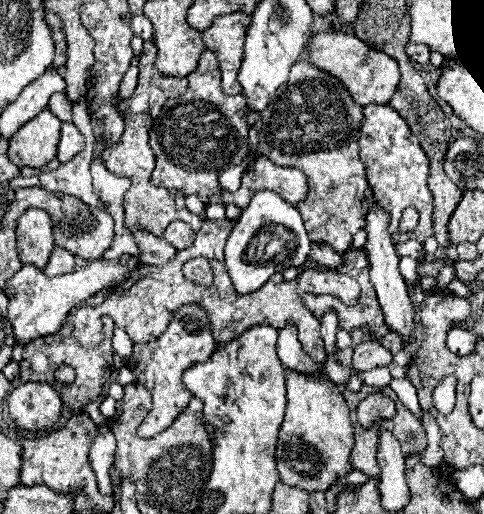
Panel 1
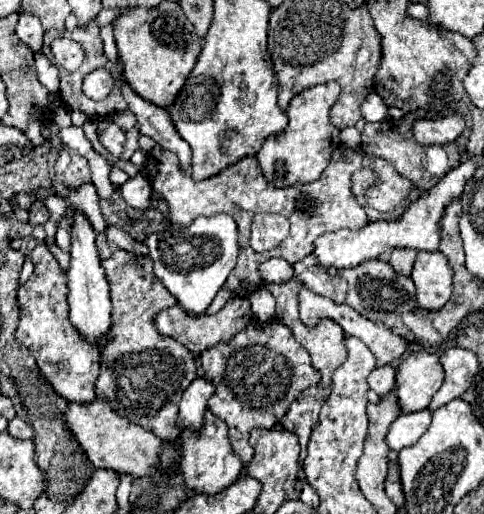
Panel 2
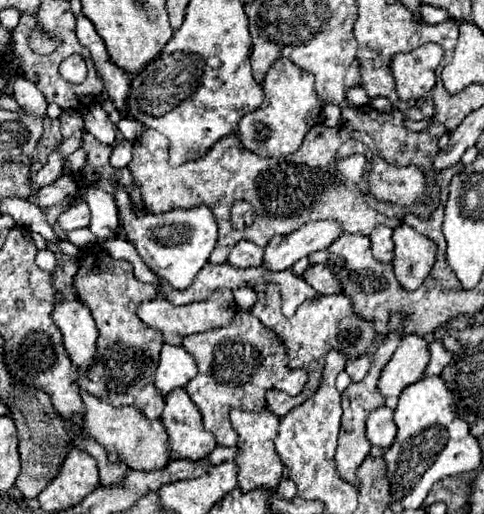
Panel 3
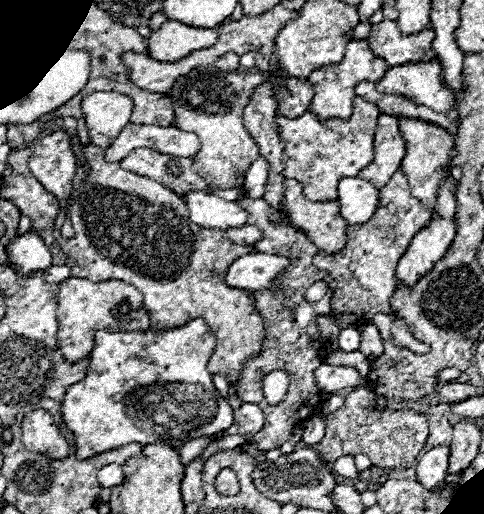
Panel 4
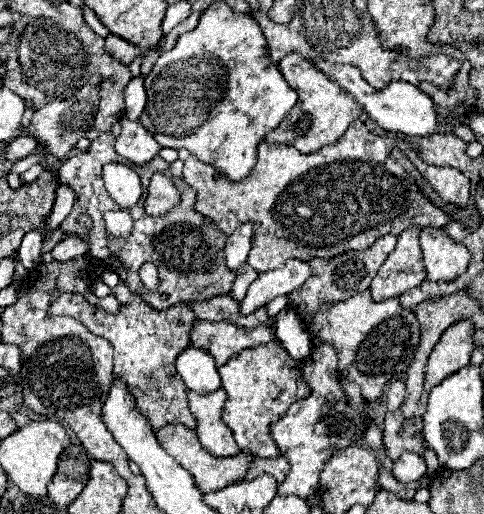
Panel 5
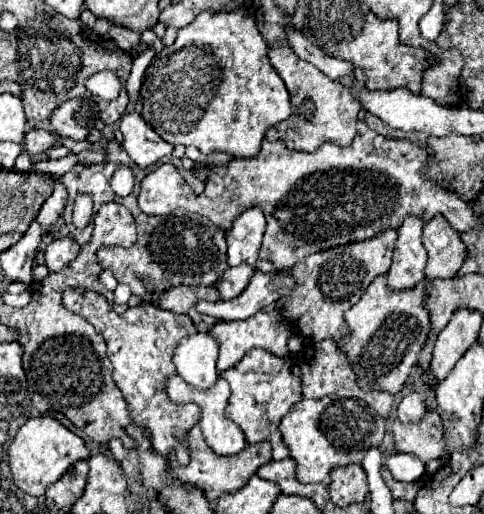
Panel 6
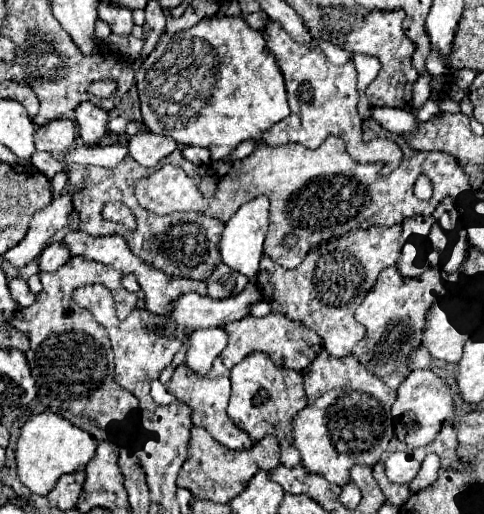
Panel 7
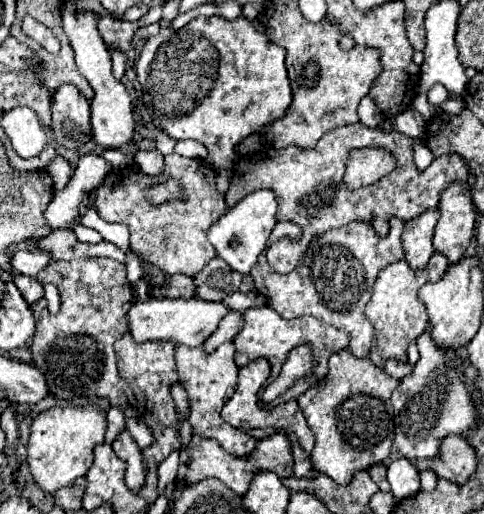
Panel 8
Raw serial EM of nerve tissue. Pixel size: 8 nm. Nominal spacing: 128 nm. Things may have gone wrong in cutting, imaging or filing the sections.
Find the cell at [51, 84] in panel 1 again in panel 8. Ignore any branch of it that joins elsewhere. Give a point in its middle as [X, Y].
[404, 479]

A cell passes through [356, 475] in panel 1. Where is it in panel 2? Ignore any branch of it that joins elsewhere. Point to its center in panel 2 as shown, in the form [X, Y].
[111, 52]

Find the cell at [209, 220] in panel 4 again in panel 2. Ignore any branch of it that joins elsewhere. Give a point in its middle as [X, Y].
[420, 227]

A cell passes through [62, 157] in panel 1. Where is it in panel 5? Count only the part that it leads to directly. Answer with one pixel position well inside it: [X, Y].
[397, 390]

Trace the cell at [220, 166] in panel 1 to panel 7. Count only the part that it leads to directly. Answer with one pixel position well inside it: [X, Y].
[286, 397]

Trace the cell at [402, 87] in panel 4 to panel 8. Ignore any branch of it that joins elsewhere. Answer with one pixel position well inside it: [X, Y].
[268, 499]

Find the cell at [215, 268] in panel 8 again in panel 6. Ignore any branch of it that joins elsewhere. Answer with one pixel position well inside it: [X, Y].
[236, 281]

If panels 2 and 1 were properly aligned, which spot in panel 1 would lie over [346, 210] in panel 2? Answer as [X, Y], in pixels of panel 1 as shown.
[119, 307]

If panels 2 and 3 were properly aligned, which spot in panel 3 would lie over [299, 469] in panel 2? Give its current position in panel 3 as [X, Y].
[274, 454]

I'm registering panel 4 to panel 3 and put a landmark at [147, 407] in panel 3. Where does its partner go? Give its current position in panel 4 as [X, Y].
[407, 185]

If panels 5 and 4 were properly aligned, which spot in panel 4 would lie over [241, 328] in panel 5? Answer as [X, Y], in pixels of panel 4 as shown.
[292, 206]

